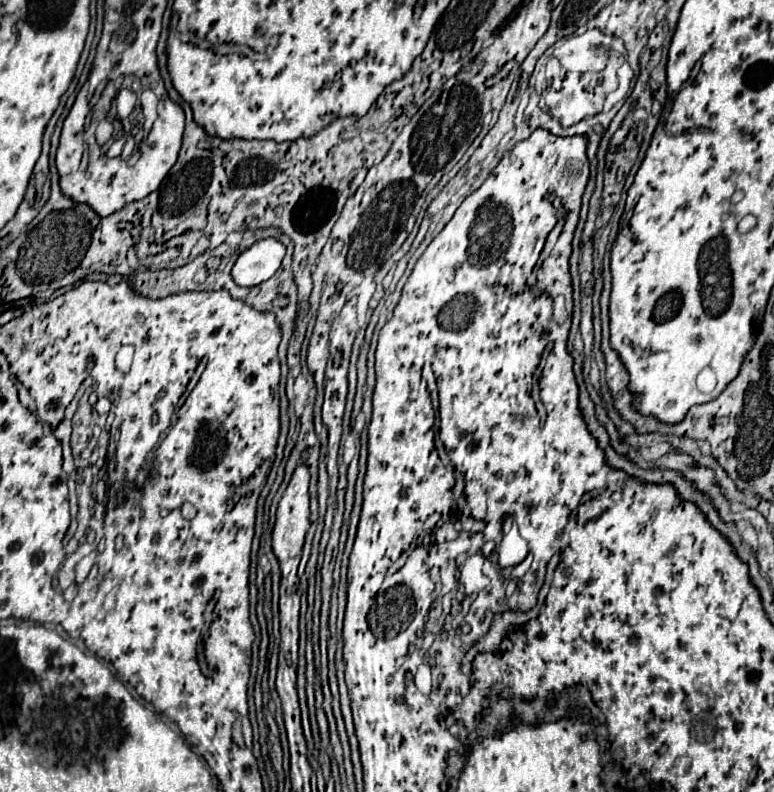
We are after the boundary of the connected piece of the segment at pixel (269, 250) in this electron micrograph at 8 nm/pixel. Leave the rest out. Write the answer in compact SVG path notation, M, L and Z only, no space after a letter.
M260 239L238 255L232 267L232 279L240 287L256 287L268 281L280 269L284 255L286 245L282 245L278 239Z

